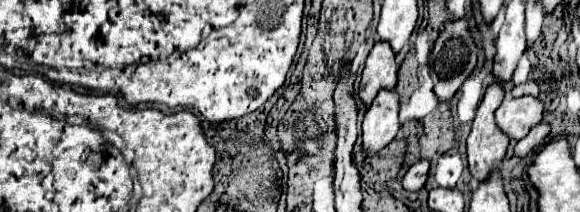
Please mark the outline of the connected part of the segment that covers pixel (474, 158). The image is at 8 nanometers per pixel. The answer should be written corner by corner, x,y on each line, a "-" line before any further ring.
493,81
485,89
485,97
477,109
471,133
467,137
469,171
477,181
485,181
485,177
489,177
493,165
505,157
509,145
509,137
499,129
493,115
503,97
505,91
501,81

